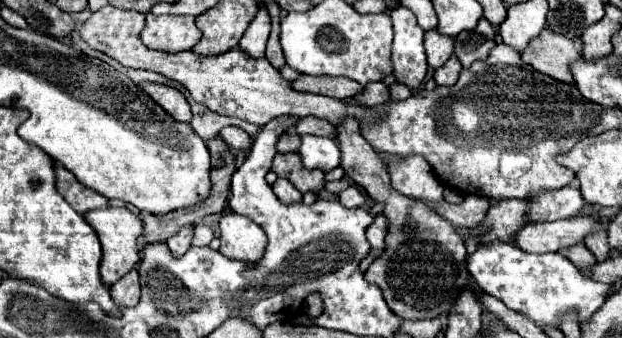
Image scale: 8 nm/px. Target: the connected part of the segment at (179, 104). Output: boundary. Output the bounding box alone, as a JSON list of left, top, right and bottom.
[141,81,191,123]

